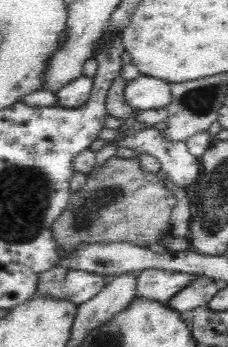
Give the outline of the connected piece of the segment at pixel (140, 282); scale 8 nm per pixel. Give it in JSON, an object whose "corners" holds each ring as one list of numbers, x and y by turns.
{"corners":[[144,269,135,274,136,299,157,303,168,302,179,290,193,280,192,274,164,269]]}

